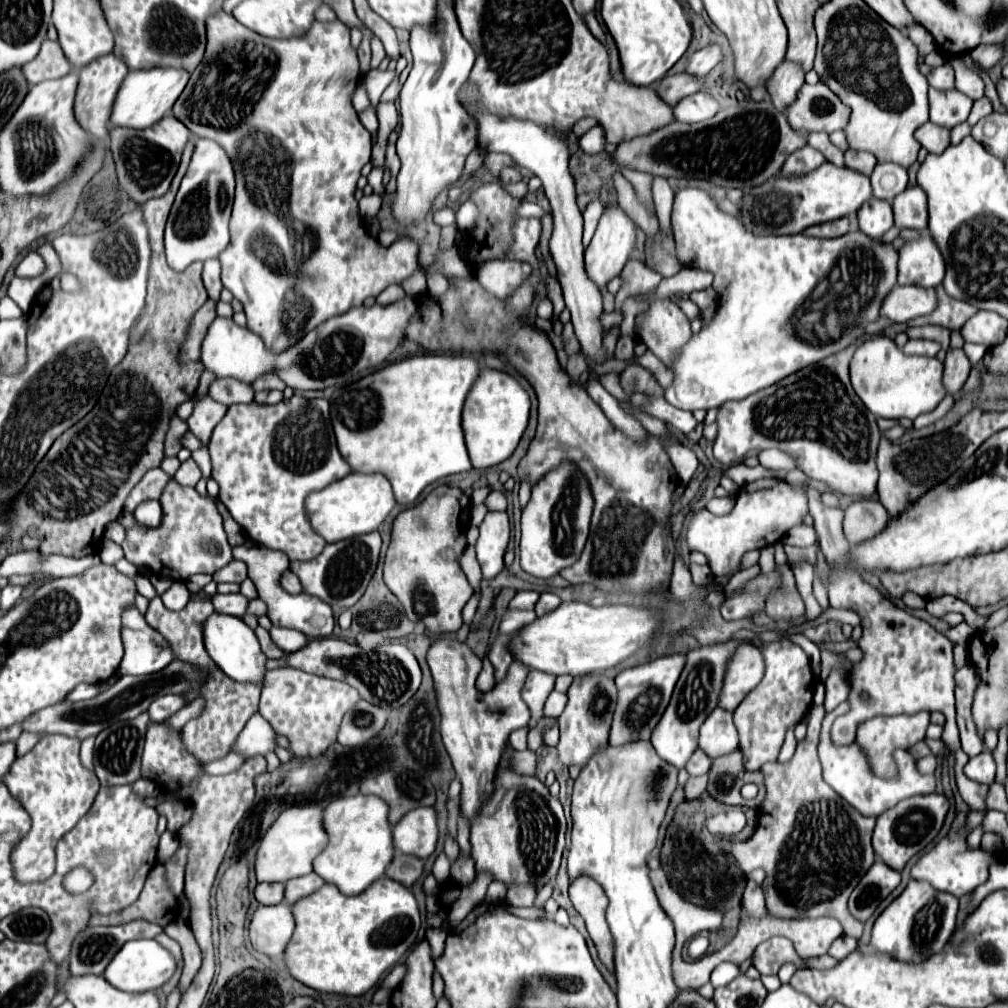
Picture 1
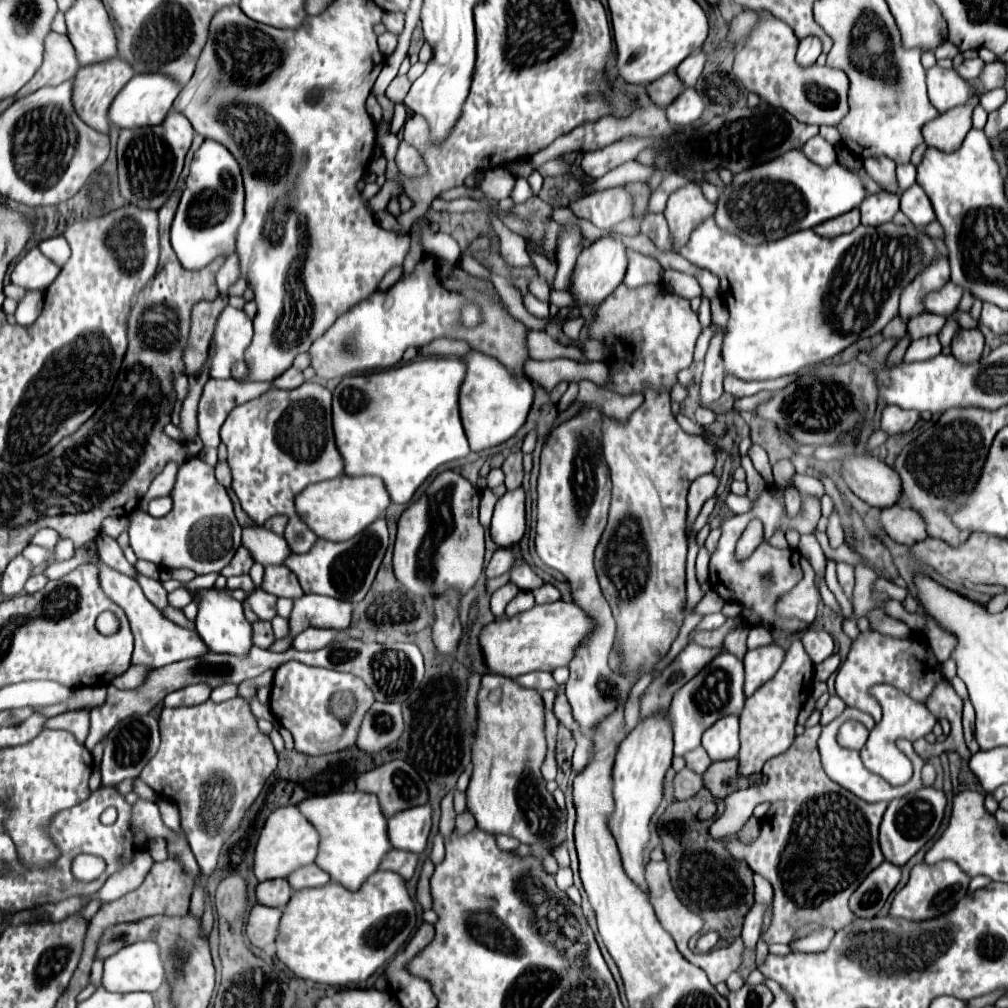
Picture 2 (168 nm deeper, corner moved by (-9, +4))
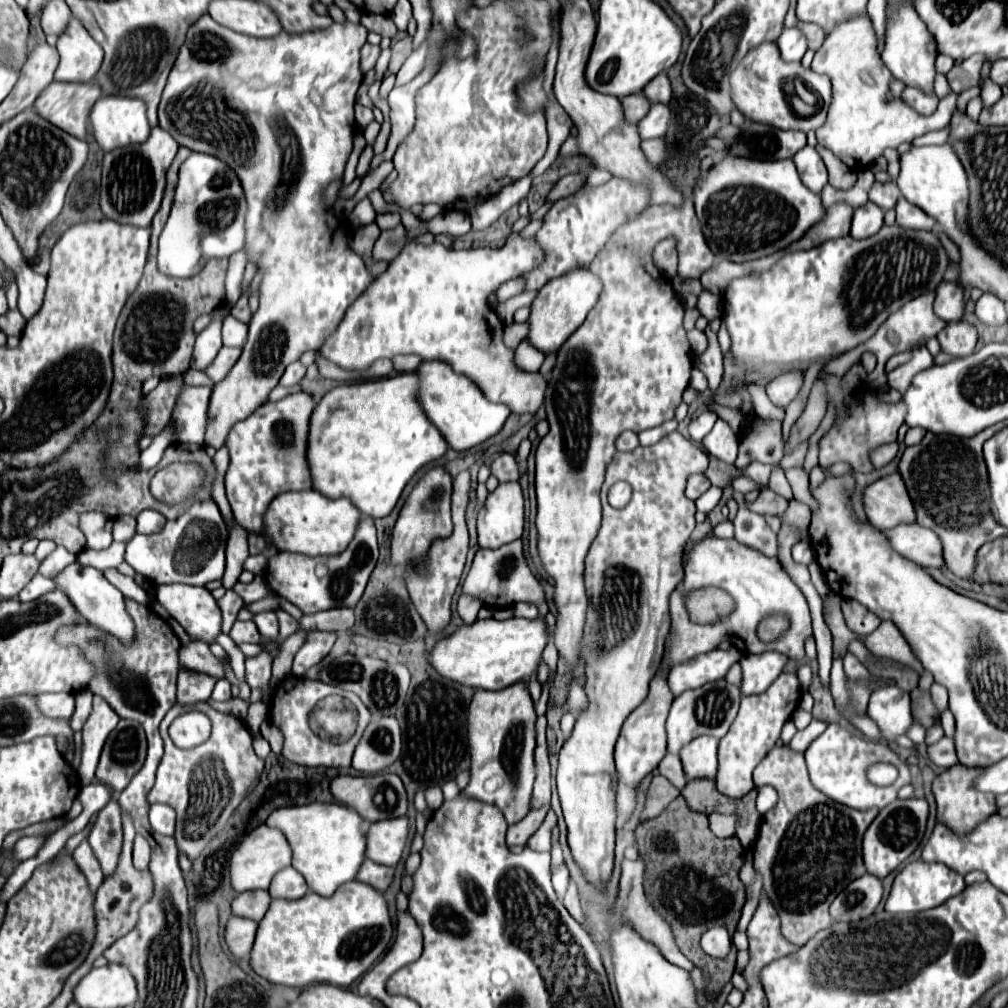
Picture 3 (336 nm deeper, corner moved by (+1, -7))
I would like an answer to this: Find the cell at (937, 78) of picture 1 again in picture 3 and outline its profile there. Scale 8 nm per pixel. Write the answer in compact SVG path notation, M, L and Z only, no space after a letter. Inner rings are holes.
M976 54L968 60L964 60L962 64L954 66L950 72L948 72L948 84L954 92L964 92L972 86L978 86L978 80L980 80L980 68L984 64L986 58L982 58L982 54Z

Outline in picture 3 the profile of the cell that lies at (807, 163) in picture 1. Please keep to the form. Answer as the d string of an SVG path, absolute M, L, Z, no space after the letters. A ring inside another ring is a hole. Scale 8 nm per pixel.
M810 146L802 148L796 156L794 156L794 164L798 168L798 174L802 178L802 182L814 190L814 192L822 192L822 188L828 184L828 170L822 162L822 158L818 156L818 152Z

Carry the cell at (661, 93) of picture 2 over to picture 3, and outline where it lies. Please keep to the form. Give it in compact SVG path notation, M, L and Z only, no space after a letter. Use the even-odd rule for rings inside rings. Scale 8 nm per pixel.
M634 94L634 96L622 98L622 106L624 106L626 118L630 118L630 122L640 122L648 114L652 104L644 94Z

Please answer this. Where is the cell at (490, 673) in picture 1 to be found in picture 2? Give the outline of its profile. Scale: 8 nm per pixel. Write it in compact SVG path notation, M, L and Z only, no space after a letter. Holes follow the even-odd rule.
M486 673L480 681L478 717L474 731L474 773L466 789L468 811L482 831L510 835L530 845L530 853L544 857L550 847L566 839L566 815L546 789L540 767L546 755L544 703L538 691L522 687L516 679Z

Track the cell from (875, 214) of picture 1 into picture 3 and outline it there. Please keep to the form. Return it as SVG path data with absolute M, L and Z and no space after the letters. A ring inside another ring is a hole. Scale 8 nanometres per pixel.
M872 202L860 206L854 210L854 216L852 216L852 230L850 230L850 236L852 238L870 238L874 236L880 228L884 226L884 210L874 206Z

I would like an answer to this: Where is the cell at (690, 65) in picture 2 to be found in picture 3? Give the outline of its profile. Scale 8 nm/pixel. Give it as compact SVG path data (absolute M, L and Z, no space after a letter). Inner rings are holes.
M664 72L658 74L658 78L654 78L652 82L648 82L642 92L650 98L650 102L666 102L668 104L672 100L672 84Z

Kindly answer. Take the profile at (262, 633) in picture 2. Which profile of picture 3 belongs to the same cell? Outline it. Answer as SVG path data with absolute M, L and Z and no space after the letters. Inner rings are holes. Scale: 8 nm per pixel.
M252 620L234 622L234 626L230 630L230 638L236 644L260 644L262 642L262 636L260 636L260 632Z

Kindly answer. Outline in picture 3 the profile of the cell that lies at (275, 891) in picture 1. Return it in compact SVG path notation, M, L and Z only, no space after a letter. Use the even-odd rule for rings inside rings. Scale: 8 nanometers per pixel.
M266 890L242 892L232 902L232 914L260 922L264 918L270 902L272 902L272 898L270 898L270 894Z

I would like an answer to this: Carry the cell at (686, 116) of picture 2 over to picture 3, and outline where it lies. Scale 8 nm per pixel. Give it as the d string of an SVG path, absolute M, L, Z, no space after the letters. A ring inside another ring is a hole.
M652 104L650 114L646 114L646 118L642 118L642 122L638 122L638 130L642 134L642 138L662 138L668 132L670 126L670 106L668 104Z

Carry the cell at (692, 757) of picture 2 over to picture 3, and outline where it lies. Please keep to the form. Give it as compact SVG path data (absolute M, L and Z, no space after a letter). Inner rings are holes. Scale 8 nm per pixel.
M666 754L666 758L660 762L658 766L660 774L664 774L676 788L684 788L688 778L686 778L686 772L682 768L682 760L678 756L672 756L672 754Z

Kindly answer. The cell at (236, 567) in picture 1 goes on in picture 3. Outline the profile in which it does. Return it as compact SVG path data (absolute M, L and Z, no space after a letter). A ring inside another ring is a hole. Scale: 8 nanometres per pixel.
M236 524L234 530L230 530L228 538L228 548L226 548L226 572L222 576L222 586L232 588L238 582L240 572L244 570L244 562L248 558L248 542L246 542L246 532L242 526Z

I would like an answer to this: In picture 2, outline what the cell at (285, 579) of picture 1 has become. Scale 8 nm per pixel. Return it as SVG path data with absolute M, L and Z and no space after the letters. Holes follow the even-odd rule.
M268 565L264 569L264 579L260 589L276 597L290 597L290 599L298 599L300 595L304 595L296 575L284 565Z

